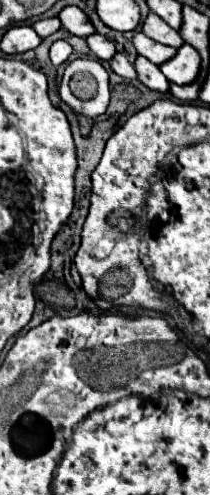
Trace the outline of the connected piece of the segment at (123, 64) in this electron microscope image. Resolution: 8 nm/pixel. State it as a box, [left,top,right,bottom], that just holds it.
[110,53,138,79]

